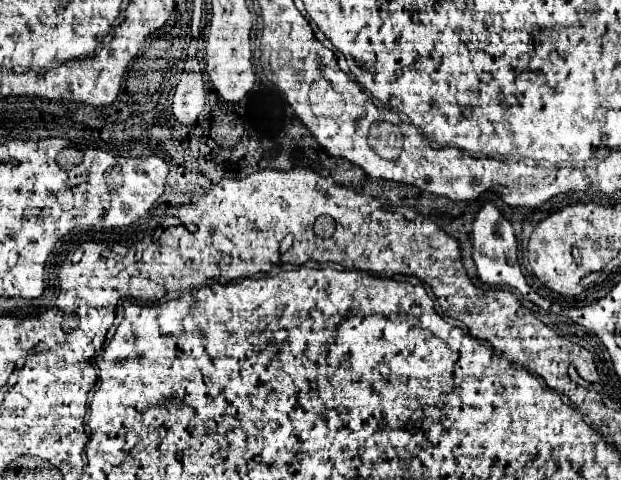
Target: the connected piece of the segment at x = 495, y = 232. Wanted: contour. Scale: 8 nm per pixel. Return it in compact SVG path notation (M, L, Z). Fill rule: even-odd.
M487 202L475 216L472 232L472 258L477 266L477 276L481 282L491 284L491 286L511 286L515 288L523 298L525 292L531 292L531 288L525 282L525 276L519 270L517 264L517 238L513 234L513 228L509 220L503 218L503 214L497 210L493 202Z

